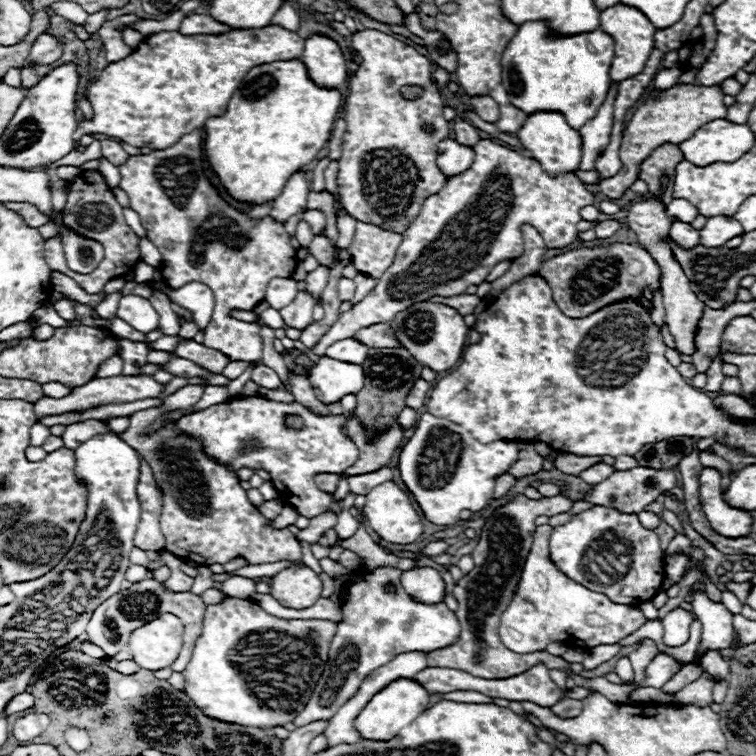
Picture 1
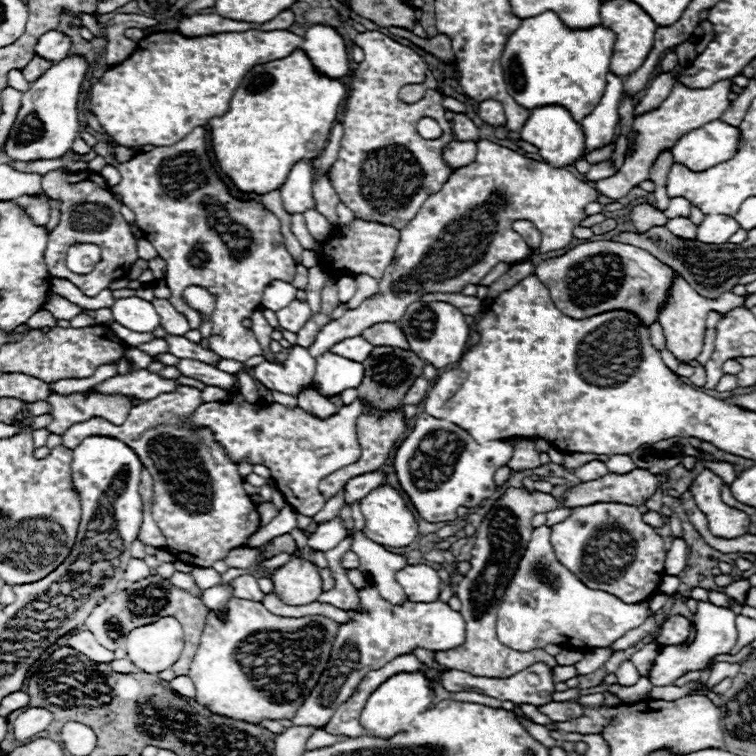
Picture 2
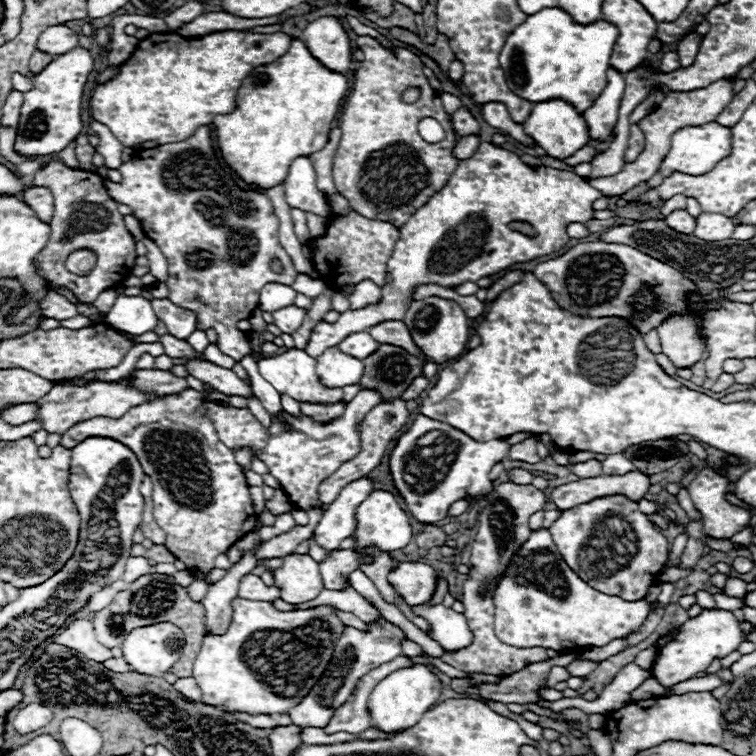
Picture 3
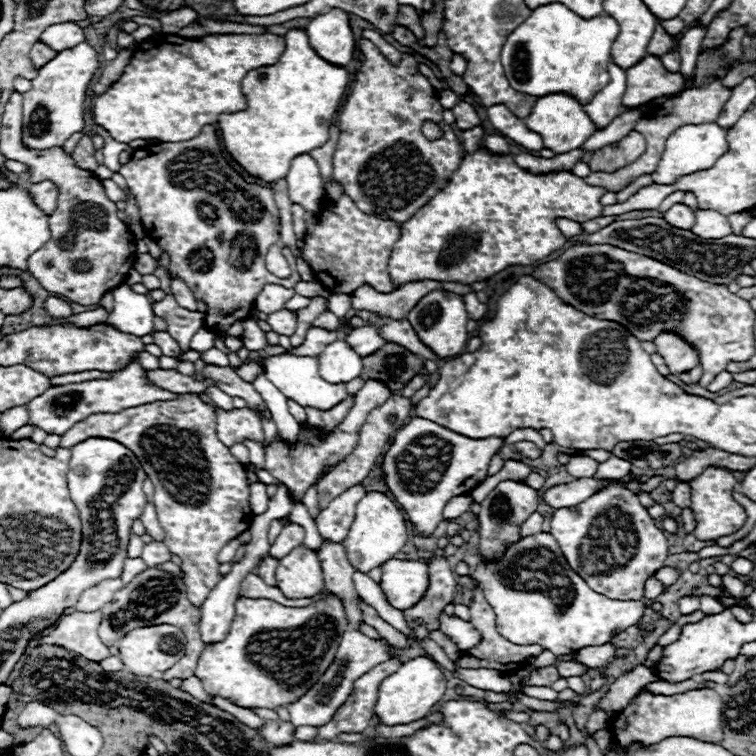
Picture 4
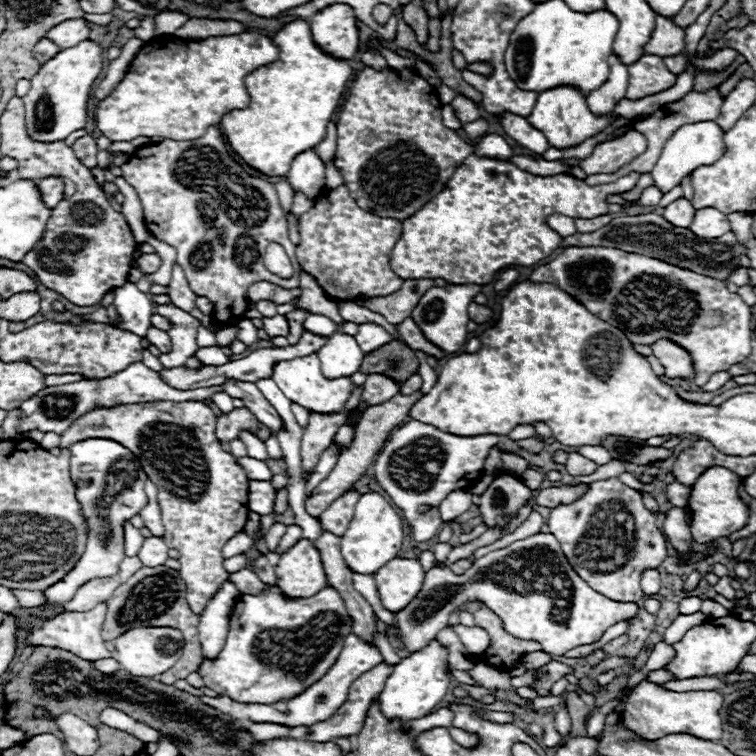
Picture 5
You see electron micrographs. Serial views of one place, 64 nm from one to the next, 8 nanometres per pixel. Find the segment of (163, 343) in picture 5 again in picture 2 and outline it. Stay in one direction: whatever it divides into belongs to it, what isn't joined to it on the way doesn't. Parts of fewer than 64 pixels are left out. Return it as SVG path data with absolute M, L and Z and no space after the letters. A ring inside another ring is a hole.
M166 336L166 342L168 342L168 352L176 358L192 358L192 360L200 360L200 362L206 362L206 364L212 364L216 366L218 364L218 354L210 352L210 350L204 350L202 346L186 340L184 336Z

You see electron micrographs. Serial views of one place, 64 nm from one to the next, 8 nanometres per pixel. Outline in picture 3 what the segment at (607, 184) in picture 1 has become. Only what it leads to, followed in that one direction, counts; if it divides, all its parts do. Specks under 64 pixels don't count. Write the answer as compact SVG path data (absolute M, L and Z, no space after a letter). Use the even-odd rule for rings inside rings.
M716 80L714 84L710 84L706 88L698 88L698 90L690 90L690 92L670 92L652 114L648 114L646 118L642 118L638 122L638 128L646 136L646 148L642 150L642 154L634 162L624 164L624 168L618 174L614 174L614 176L602 176L602 178L588 178L588 184L594 186L594 188L598 188L598 190L602 190L602 194L622 196L630 188L634 188L636 184L646 182L656 172L656 166L660 166L662 158L670 150L670 138L672 138L672 134L676 130L684 128L684 126L698 126L698 124L714 122L718 118L718 114L730 104L732 92L734 92L732 82L726 82L726 80Z

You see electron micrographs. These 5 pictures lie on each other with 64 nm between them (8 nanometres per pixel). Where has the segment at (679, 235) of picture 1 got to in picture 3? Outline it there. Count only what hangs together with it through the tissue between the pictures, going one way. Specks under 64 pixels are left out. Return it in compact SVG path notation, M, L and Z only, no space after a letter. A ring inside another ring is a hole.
M674 210L672 214L668 214L664 218L664 222L674 230L682 230L684 234L692 234L692 230L696 226L696 220L686 210Z

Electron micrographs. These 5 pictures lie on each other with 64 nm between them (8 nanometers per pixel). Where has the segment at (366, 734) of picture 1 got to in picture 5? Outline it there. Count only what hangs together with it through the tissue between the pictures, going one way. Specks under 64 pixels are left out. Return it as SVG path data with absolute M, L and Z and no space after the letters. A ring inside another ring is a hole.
M430 640L428 646L424 646L418 652L412 652L394 666L380 694L382 712L386 712L386 718L400 718L404 722L422 718L430 714L436 704L442 702L444 694L448 692L448 686L450 686L448 648L442 646L438 640Z

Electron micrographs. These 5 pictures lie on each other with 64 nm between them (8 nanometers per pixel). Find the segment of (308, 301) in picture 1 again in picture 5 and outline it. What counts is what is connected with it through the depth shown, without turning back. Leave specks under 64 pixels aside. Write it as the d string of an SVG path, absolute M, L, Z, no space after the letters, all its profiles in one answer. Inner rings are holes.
M274 316L274 318L264 318L264 332L270 336L270 338L274 338L274 336L284 336L284 334L288 334L288 322L286 322L286 318L284 316Z

